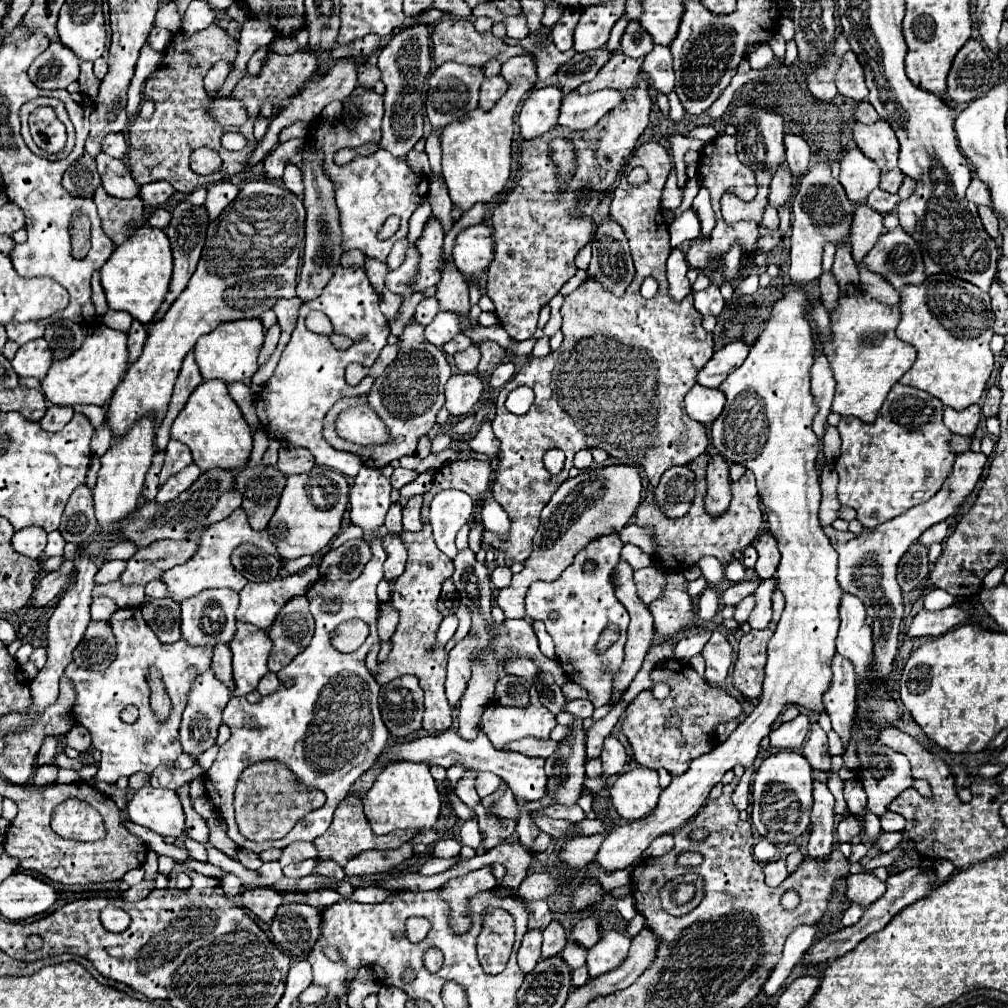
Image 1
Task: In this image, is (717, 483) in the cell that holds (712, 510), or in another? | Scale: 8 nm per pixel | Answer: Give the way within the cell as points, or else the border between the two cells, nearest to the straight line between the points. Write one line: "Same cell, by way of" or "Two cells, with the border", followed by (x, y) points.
Same cell, by way of (721, 505)

